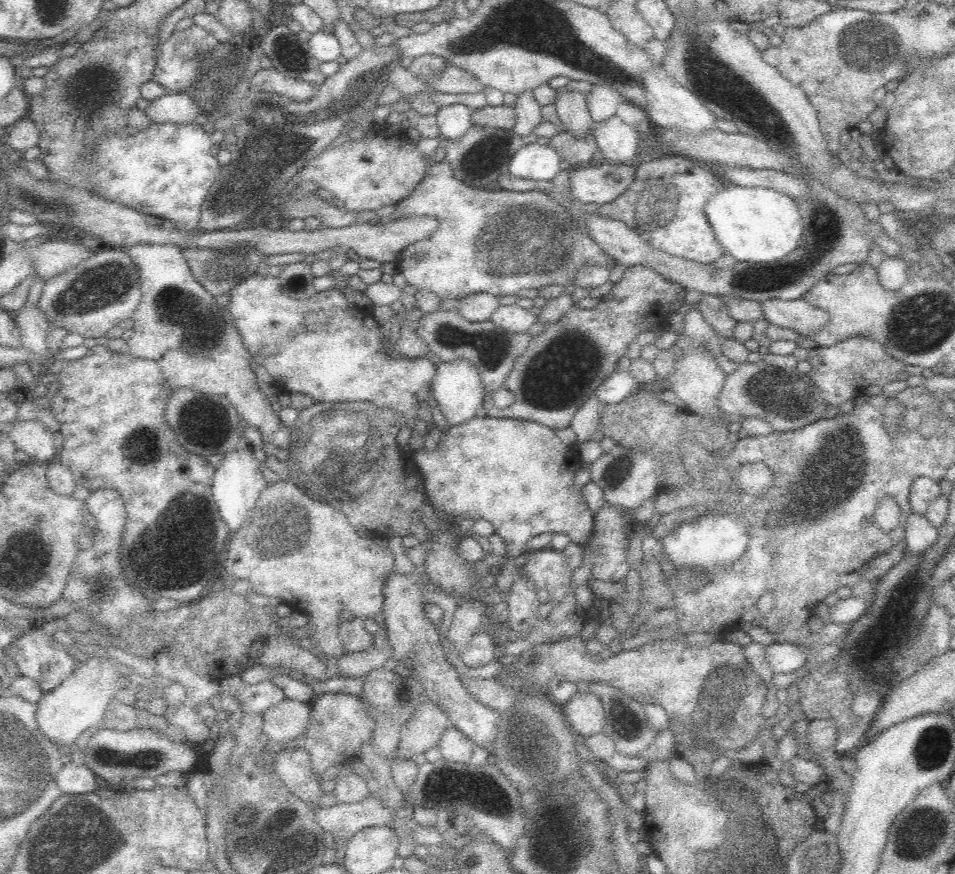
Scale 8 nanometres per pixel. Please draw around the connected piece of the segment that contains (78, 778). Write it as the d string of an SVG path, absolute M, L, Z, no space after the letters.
M66 760L65 766L57 773L55 780L62 794L93 792L102 785L90 768L84 764L75 766Z

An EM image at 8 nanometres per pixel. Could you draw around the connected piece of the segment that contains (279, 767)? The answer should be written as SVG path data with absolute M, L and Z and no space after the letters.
M291 749L281 753L276 759L275 766L272 770L277 778L290 788L289 792L300 798L304 803L316 806L318 808L321 797L325 795L320 786L320 778L314 775L311 770L311 759L309 753L303 749Z

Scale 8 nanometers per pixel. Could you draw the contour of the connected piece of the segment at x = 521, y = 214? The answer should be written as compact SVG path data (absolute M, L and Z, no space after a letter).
M444 159L425 172L422 182L408 198L396 203L393 220L418 216L435 216L438 219L437 229L400 251L402 268L398 268L398 272L404 275L408 284L417 292L433 293L441 301L460 300L477 293L489 293L499 297L517 296L523 289L538 291L549 285L562 285L567 288L573 284L578 270L585 265L602 265L610 270L615 266L611 256L602 251L602 247L588 235L586 227L572 219L572 215L554 199L552 193L537 188L527 191L474 188L466 181L458 179L450 163Z

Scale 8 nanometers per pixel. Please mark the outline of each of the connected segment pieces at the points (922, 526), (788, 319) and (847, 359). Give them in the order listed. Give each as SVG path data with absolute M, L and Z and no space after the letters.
M910 513L905 526L905 546L908 553L922 554L926 548L936 542L938 528L928 522L925 515Z
M768 300L762 303L765 320L779 328L791 329L808 337L820 331L830 321L826 310L816 308L803 300Z
M862 336L849 337L828 347L812 348L806 360L811 364L808 375L812 383L824 393L825 404L830 408L839 407L844 402L861 396L868 386L882 388L896 380L896 376L908 370L909 366L890 356L880 342Z

